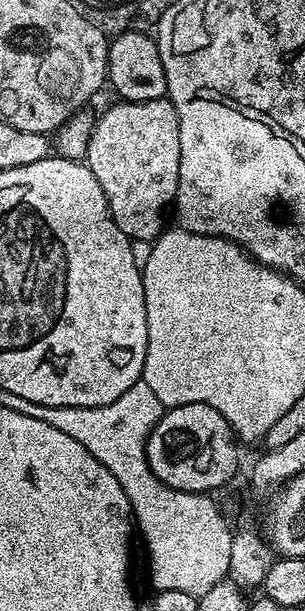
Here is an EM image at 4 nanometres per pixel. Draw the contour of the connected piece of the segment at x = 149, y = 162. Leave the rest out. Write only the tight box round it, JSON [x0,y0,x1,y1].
[85,99,181,241]

